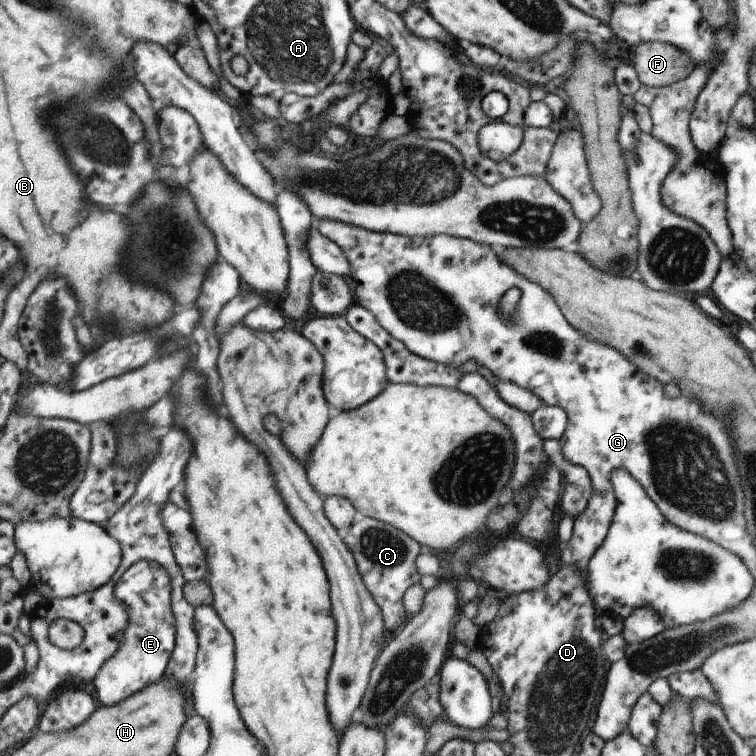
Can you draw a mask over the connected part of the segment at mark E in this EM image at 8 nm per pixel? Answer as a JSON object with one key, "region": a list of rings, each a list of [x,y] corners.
{"region":[[[142,560],[136,562],[121,577],[115,588],[117,600],[123,604],[129,625],[119,650],[111,656],[92,681],[101,704],[115,706],[125,698],[155,684],[168,670],[169,661],[176,648],[177,623],[173,614],[173,581],[162,564]]]}

